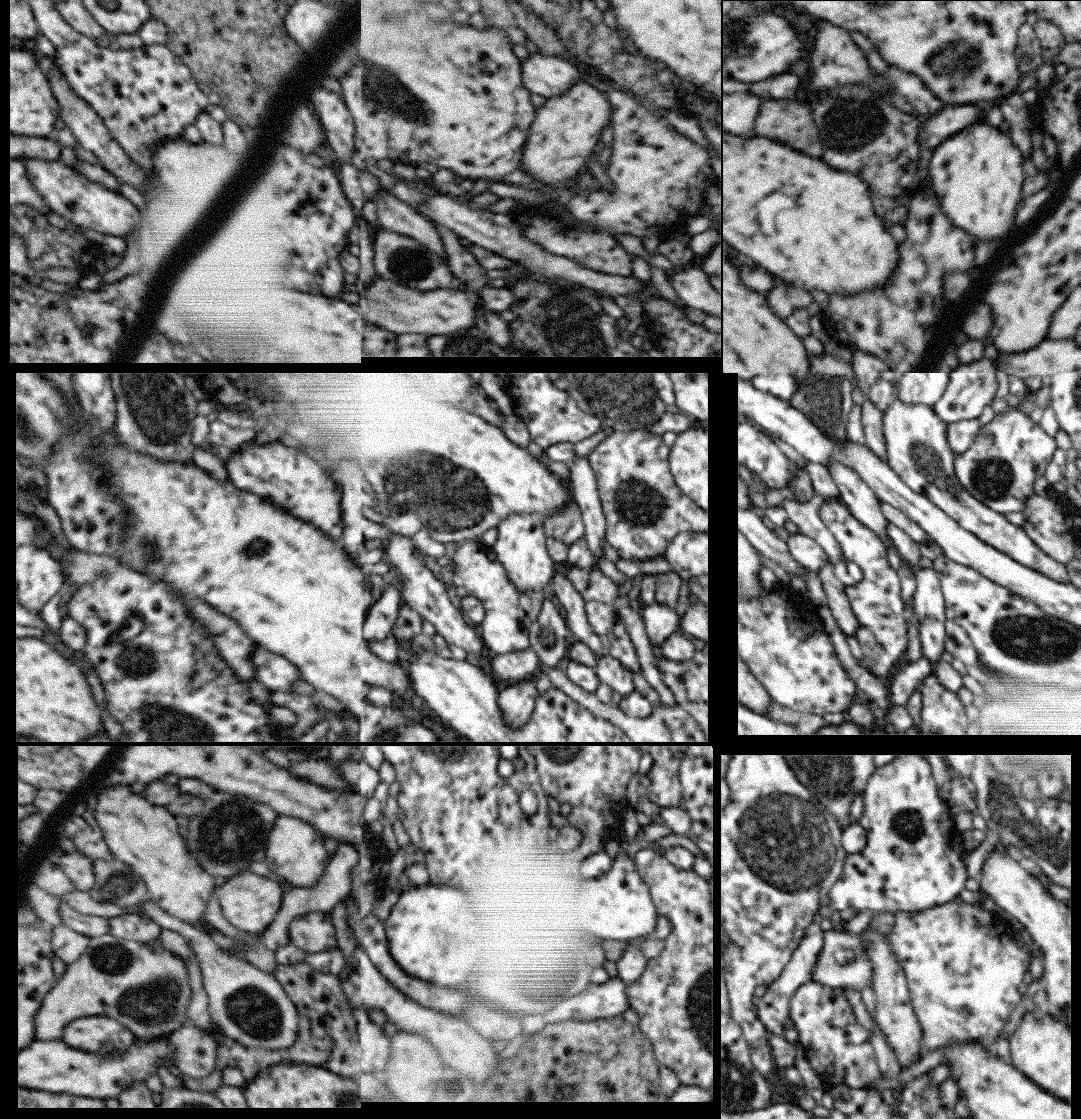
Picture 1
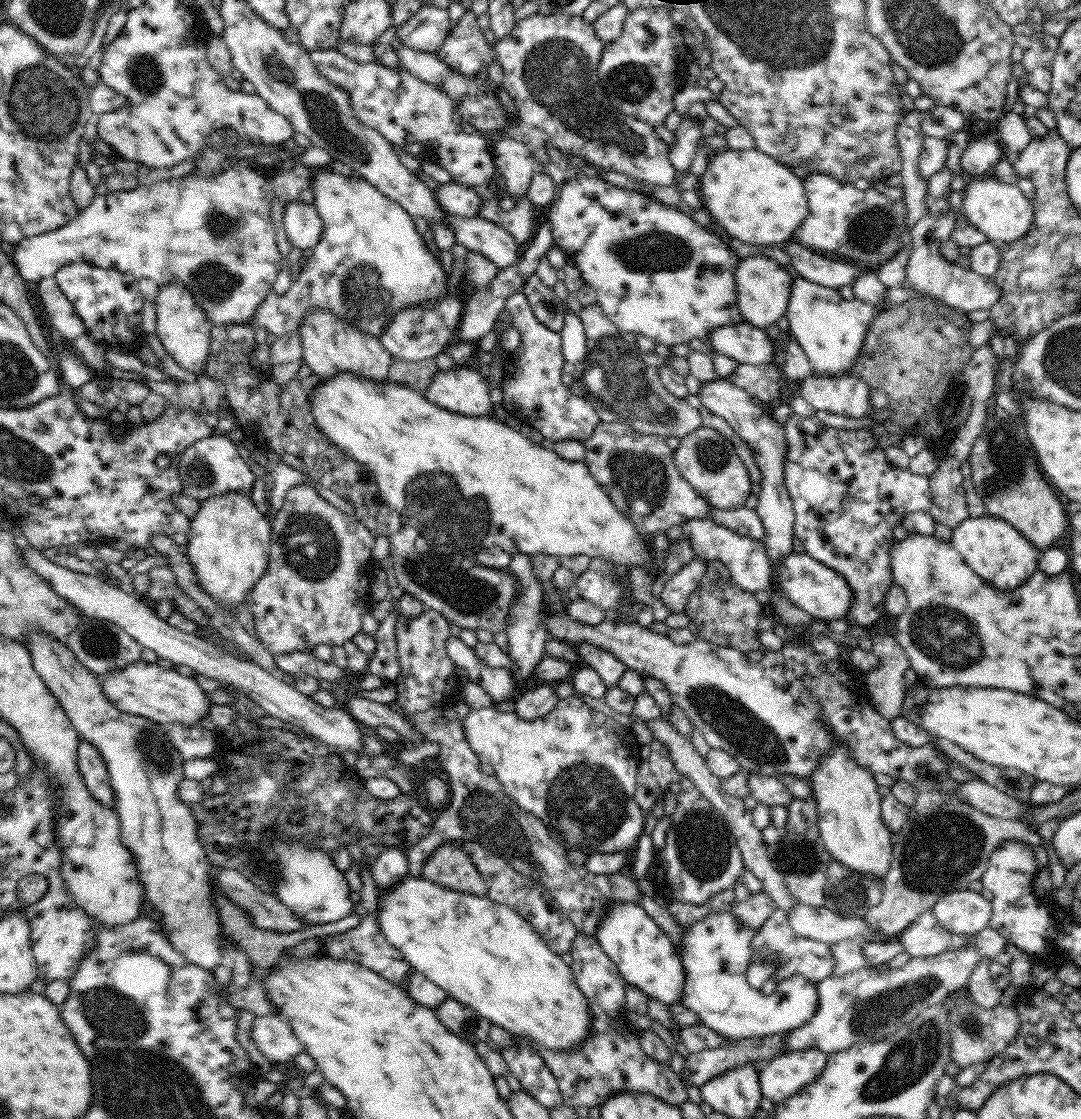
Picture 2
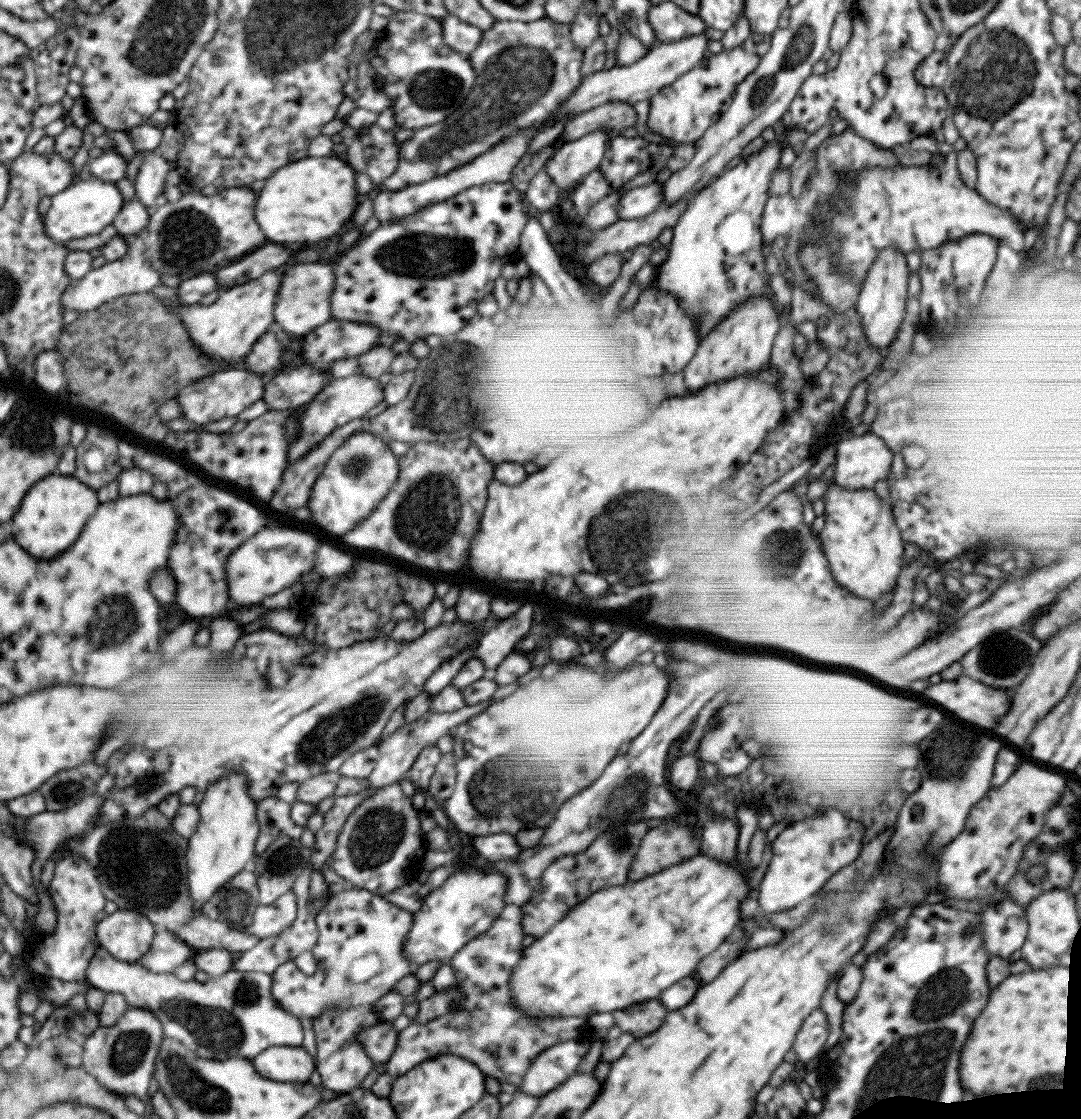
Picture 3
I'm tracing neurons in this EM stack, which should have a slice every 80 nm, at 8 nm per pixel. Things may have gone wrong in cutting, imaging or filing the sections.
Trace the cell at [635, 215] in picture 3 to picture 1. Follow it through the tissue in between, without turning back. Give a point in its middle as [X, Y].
[806, 551]

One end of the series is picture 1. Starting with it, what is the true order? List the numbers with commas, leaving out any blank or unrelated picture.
1, 3, 2

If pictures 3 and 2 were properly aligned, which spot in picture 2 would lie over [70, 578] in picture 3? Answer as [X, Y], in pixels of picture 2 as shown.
[979, 600]

